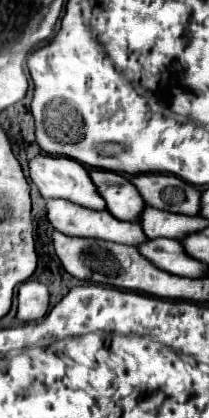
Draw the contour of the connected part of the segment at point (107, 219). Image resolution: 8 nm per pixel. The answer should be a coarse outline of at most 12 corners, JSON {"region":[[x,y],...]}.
{"region":[[48,200],[50,224],[76,238],[140,246],[136,222],[64,200]]}

